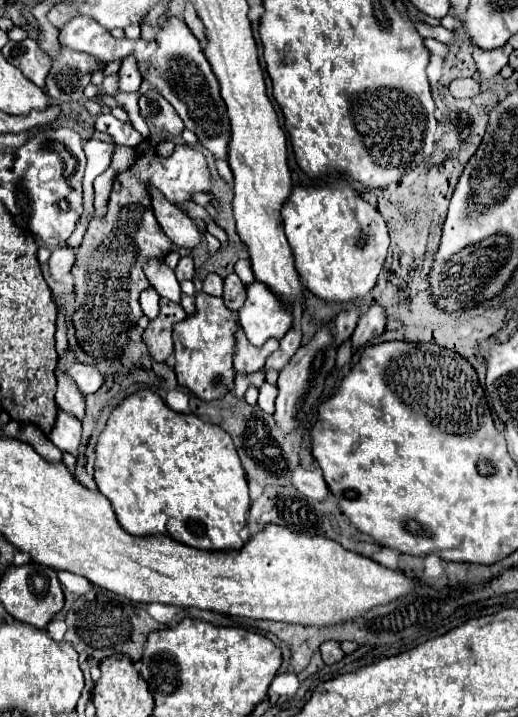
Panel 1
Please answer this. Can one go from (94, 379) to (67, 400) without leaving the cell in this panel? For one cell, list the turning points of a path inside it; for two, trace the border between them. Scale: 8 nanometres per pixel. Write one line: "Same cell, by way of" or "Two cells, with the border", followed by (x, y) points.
Two cells, with the border (76, 362), (68, 368), (67, 373), (75, 382), (75, 385), (77, 385), (78, 390), (85, 396)

